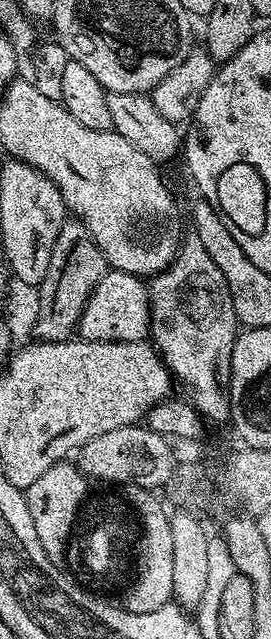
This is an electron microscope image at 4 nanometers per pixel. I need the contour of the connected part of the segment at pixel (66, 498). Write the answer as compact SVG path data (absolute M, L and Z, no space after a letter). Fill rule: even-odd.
M63 460L48 468L48 472L44 472L44 476L36 480L36 484L32 484L24 491L32 524L36 524L36 540L40 540L40 548L44 548L48 560L52 560L52 564L57 566L65 563L66 544L88 498L86 485L88 479L77 465L73 461Z

